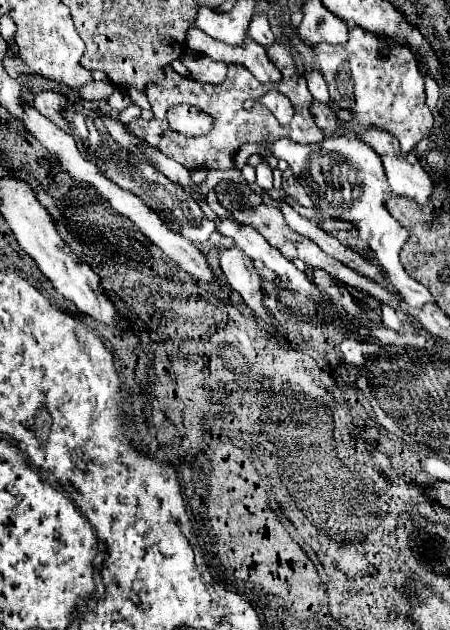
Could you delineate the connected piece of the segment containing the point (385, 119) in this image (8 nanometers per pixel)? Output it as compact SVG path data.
M351 28L349 40L343 46L315 46L317 56L313 68L319 70L329 84L331 98L355 112L365 126L379 126L397 136L401 150L411 152L415 144L429 136L433 116L425 104L423 76L413 64L413 54L399 44L379 40L363 28Z

